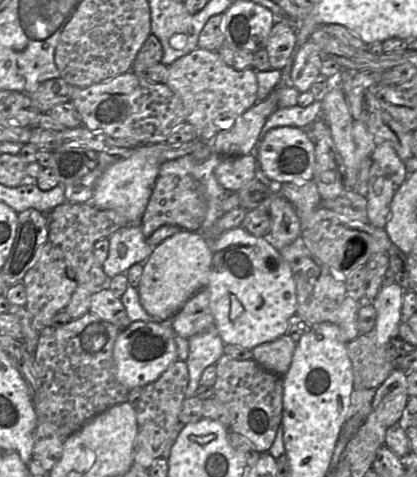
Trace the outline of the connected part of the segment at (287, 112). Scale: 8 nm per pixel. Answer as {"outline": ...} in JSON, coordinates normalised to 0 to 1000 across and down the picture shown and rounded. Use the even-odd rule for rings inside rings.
{"outline":[[[753,212],[736,224],[707,220],[688,226],[662,226],[635,256],[621,283],[621,296],[655,268],[688,264],[734,270],[760,247],[767,247],[770,231],[770,212]]]}

